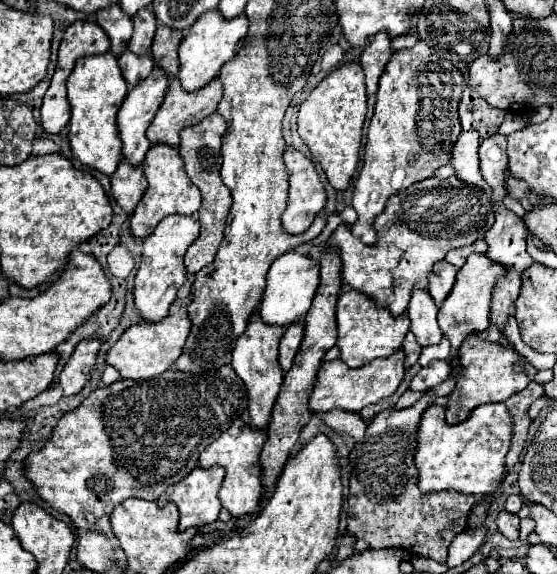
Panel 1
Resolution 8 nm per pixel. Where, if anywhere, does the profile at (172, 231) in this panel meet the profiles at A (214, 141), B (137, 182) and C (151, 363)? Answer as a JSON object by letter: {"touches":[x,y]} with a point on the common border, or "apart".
{"A":{"touches":[191,245]},"B":"apart","C":{"touches":[165,315]}}

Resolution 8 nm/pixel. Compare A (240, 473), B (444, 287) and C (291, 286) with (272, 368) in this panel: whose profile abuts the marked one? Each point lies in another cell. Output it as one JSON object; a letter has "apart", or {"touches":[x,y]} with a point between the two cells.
{"A":{"touches":[258,428]},"B":"apart","C":{"touches":[266,322]}}

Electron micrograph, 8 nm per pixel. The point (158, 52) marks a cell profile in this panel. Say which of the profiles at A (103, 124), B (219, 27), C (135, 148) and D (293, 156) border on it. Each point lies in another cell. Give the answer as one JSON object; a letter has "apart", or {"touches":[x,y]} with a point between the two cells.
{"A":"apart","B":{"touches":[177,54]},"C":{"touches":[164,70]},"D":"apart"}

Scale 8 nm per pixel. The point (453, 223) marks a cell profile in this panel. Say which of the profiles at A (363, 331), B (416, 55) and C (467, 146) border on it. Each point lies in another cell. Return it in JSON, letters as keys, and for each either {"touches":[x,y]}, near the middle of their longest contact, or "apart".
{"A":{"touches":[375,301]},"B":{"touches":[380,214]},"C":{"touches":[474,185]}}

